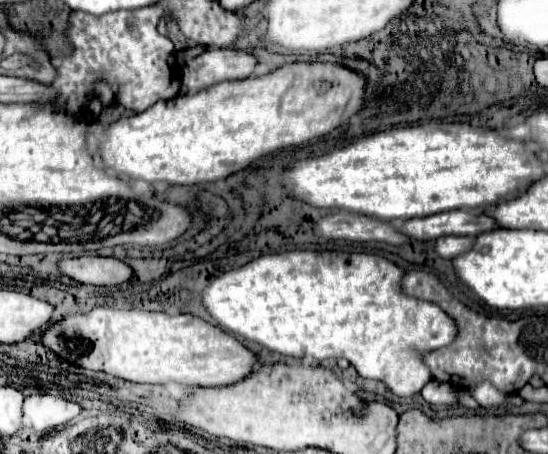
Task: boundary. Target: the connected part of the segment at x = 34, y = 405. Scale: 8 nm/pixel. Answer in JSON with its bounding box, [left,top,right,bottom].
[24,394,80,434]

